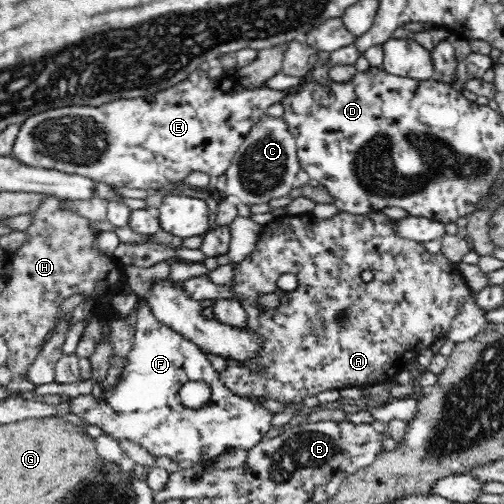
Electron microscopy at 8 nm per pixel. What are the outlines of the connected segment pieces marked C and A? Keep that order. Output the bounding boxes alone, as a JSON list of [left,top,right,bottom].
[[224,114,301,206],[219,210,473,406]]

